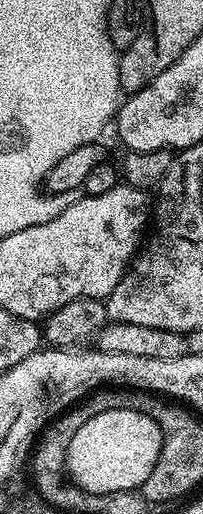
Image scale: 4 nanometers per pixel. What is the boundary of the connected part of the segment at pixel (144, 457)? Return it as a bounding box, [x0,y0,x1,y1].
[66,407,161,494]

